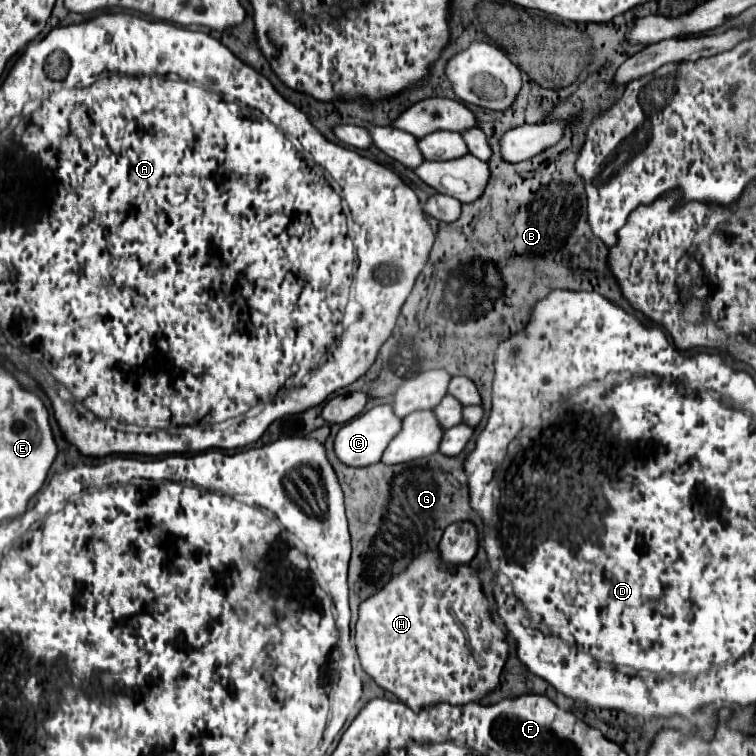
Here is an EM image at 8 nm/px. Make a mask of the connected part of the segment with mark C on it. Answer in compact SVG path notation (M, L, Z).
M388 404L374 406L372 410L358 414L356 418L352 418L350 422L346 422L340 428L340 432L334 438L334 452L342 464L352 466L352 468L376 464L376 462L380 462L382 452L386 450L388 442L398 434L400 424L402 424L402 420L398 416L394 416L392 406L388 406Z

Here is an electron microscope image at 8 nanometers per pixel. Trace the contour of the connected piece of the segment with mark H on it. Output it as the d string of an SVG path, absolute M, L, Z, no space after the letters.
M426 552L402 574L394 576L390 584L360 604L356 648L362 668L414 712L436 702L466 704L480 700L498 686L498 676L508 656L508 642L502 628L490 620L488 600L482 590L478 590L476 582L480 580L470 566L460 566L456 574L448 574L438 568L438 552Z

